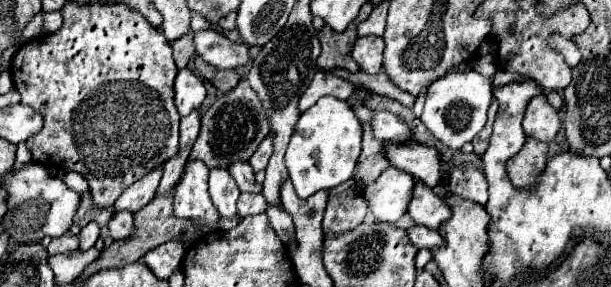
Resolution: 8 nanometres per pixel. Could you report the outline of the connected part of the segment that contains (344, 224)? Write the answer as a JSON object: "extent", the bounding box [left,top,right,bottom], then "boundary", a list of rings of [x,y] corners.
{"extent":[322,178,368,234],"boundary":[[[350,178],[344,184],[330,190],[322,228],[336,234],[352,230],[364,220],[366,212],[368,212],[366,200],[364,196],[360,196],[356,182]]]}

